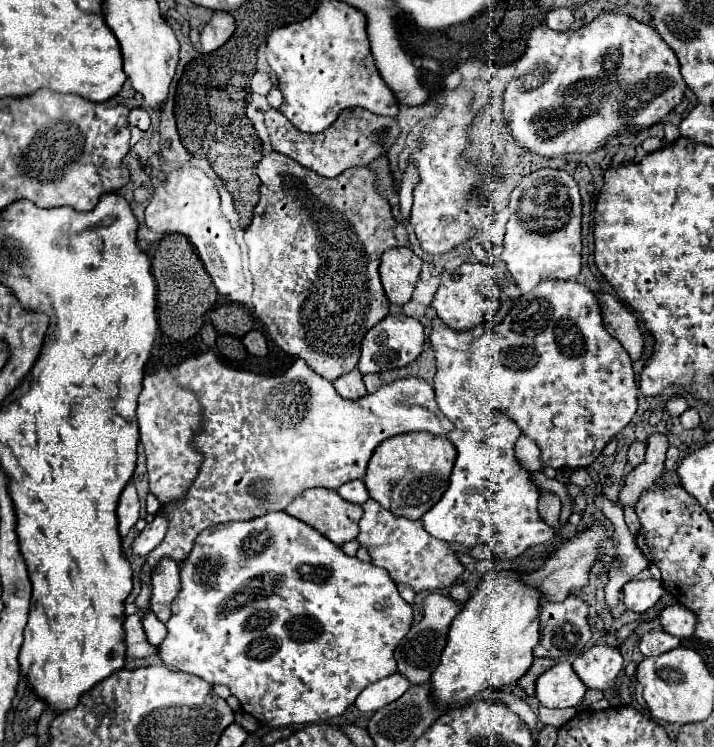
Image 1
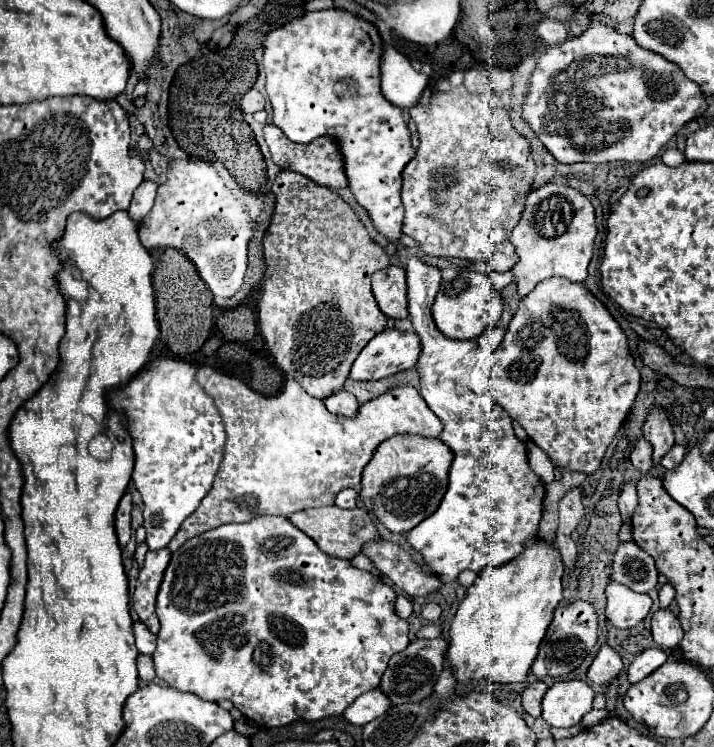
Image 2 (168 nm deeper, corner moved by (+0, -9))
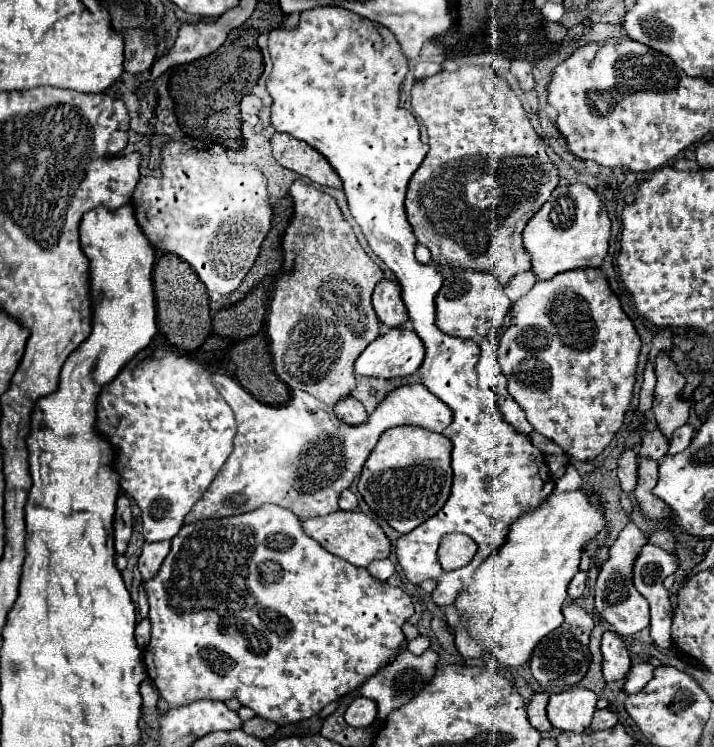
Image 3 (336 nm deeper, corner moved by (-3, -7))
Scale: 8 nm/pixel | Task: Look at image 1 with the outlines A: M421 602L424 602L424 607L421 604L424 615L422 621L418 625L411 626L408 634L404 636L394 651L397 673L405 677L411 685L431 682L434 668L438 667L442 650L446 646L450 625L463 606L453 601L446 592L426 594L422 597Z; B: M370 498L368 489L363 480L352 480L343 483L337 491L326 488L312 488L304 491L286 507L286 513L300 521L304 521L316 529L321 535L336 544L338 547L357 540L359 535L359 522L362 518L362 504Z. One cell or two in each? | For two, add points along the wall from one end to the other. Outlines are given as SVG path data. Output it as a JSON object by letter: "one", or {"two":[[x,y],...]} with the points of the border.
{"A":"one","B":{"two":[[336,492],[345,500],[361,505]]}}

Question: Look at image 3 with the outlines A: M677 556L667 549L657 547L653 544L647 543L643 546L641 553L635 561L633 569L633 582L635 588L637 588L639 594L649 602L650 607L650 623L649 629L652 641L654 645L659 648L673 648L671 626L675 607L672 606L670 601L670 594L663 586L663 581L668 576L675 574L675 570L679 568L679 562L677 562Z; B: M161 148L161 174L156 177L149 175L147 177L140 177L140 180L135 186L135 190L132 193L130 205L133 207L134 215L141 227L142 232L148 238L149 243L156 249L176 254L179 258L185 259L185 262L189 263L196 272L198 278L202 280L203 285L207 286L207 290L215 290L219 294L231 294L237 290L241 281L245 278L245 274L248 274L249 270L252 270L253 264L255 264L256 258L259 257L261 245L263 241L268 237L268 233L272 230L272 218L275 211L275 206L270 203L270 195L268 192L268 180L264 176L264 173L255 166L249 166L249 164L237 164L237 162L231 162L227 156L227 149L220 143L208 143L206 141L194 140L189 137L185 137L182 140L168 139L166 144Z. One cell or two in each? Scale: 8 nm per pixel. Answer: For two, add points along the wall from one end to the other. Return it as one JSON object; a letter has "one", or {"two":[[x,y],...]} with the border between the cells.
{"A":"one","B":"one"}

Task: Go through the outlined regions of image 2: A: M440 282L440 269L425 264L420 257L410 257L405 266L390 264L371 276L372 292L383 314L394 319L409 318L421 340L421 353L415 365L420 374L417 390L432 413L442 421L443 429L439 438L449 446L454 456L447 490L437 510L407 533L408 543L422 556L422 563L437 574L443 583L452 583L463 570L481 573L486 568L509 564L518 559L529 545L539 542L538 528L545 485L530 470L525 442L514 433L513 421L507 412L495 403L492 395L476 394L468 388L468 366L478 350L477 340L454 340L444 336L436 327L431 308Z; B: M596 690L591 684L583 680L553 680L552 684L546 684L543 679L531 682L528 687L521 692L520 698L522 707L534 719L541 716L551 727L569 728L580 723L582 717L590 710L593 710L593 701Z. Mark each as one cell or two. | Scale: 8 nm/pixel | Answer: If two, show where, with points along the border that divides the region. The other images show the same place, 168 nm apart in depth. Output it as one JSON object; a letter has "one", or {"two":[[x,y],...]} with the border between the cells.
{"A":{"two":[[404,266],[407,292],[409,317]]},"B":{"two":[[550,684],[543,693],[540,702],[541,715]]}}

